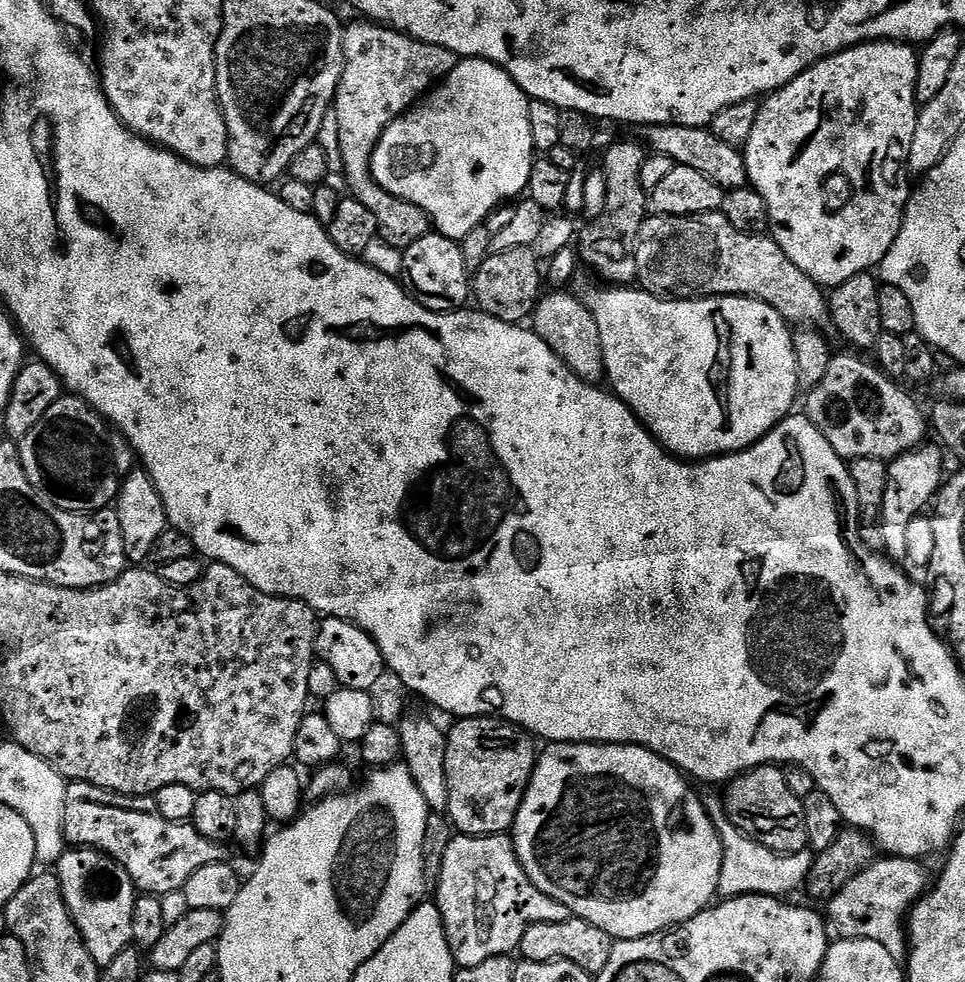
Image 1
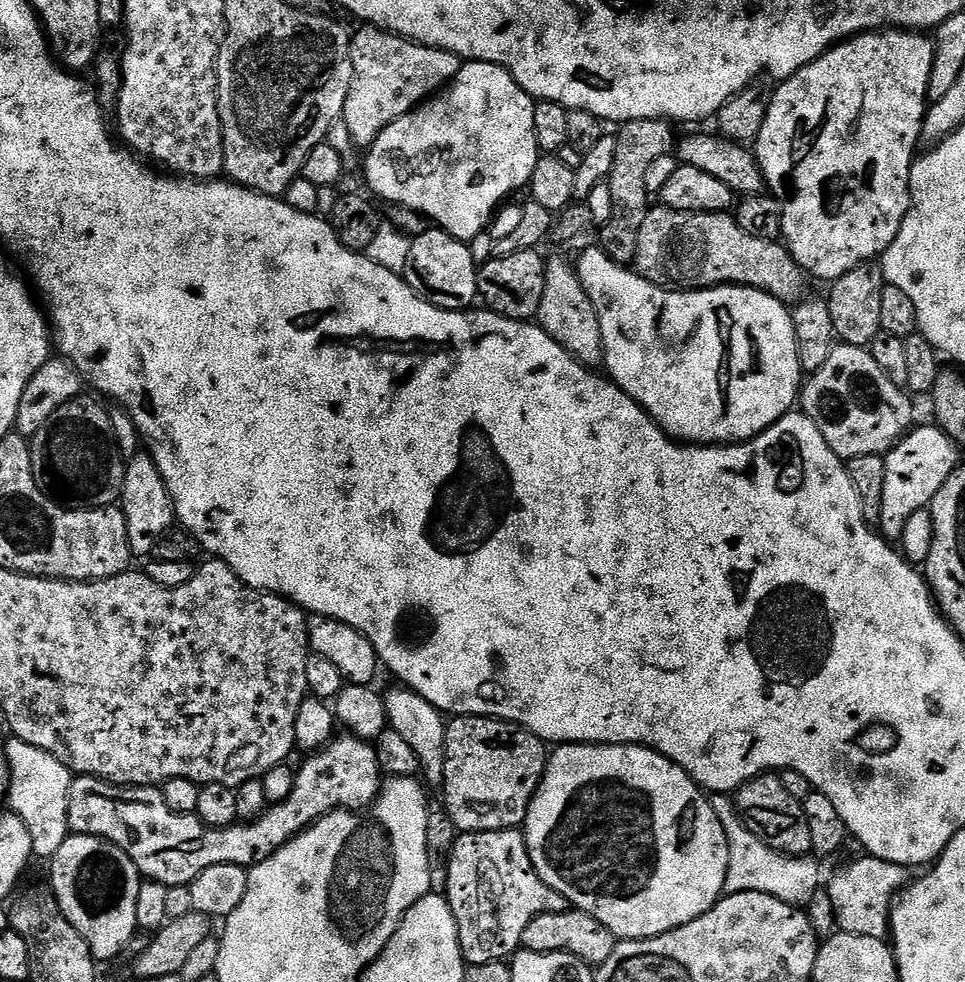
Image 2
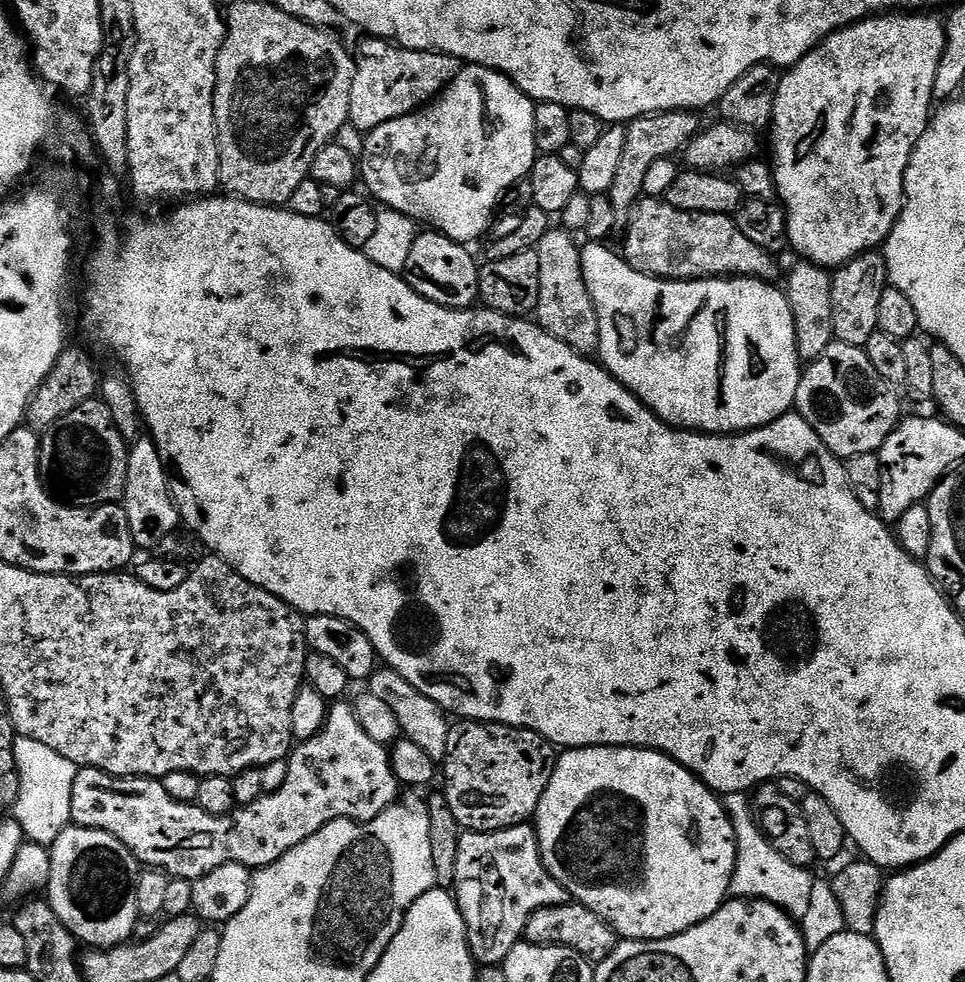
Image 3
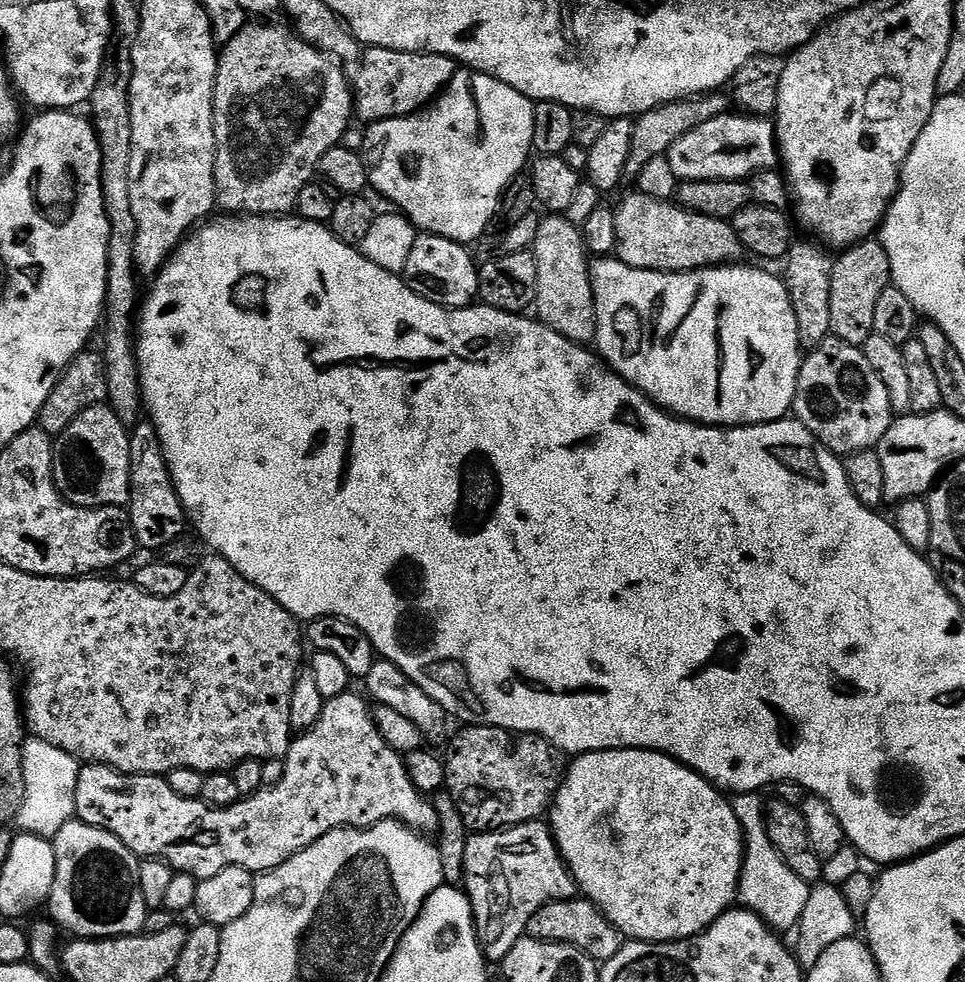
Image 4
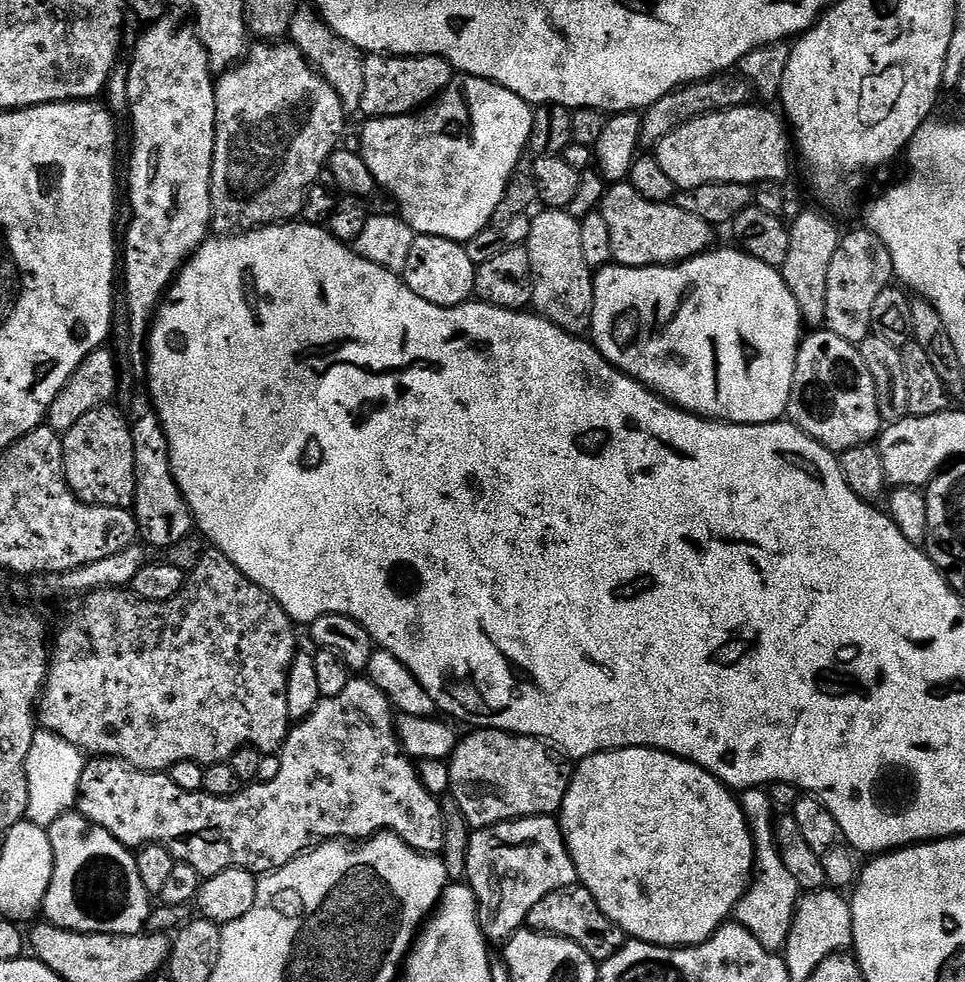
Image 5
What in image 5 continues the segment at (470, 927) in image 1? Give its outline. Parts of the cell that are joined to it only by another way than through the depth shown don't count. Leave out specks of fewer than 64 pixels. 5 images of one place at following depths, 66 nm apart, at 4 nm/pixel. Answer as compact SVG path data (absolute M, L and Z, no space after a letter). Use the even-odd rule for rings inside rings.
M555 815L523 816L520 820L507 820L489 828L475 829L468 843L466 883L476 896L484 939L489 942L507 942L514 933L525 927L530 910L534 910L535 904L542 902L546 894L577 883L576 867L568 853L559 819Z

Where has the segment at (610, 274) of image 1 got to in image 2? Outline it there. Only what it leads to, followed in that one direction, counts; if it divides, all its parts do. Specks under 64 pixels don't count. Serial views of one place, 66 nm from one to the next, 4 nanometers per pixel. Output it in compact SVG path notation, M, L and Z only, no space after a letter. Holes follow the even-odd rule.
M625 120L619 128L620 132L615 133L614 162L606 181L613 199L613 216L599 229L598 244L609 260L628 266L635 261L636 232L650 207L650 193L646 190L646 173L650 170L650 162L654 162L654 158L669 155L678 143L678 135L675 132L677 129L667 120Z

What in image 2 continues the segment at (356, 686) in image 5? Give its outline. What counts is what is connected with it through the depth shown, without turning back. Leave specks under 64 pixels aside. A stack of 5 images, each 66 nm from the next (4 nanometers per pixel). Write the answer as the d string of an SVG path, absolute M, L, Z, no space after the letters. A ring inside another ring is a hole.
M340 734L332 743L303 757L304 765L295 769L296 781L294 790L290 790L290 798L281 804L271 805L262 815L247 824L237 822L229 828L211 828L193 814L178 814L166 806L163 791L159 787L134 788L110 784L99 780L97 776L76 776L70 786L68 799L68 831L77 836L93 836L102 838L118 850L122 850L138 866L141 877L153 884L164 884L168 888L183 888L191 884L202 870L210 870L210 866L219 864L243 864L251 866L260 864L270 858L282 846L290 843L299 832L305 832L309 826L329 816L332 812L347 810L360 812L367 810L376 803L382 787L382 773L378 766L376 749L367 740L359 740L351 734Z

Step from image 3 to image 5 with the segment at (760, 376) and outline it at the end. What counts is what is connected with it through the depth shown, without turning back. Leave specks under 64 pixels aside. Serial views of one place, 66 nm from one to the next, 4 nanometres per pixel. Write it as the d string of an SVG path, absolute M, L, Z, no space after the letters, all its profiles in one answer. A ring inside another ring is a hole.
M713 247L711 250L703 252L700 256L695 256L689 260L684 260L680 264L665 264L659 268L621 268L619 266L601 267L594 276L594 314L592 315L592 327L590 329L591 339L594 341L596 349L605 356L614 368L619 372L624 372L627 376L633 376L638 383L643 384L645 388L649 388L651 392L667 400L669 404L674 404L684 412L692 412L696 416L703 416L710 420L719 420L726 424L774 424L785 419L788 403L790 402L790 386L794 382L794 366L798 358L798 350L802 339L802 321L800 311L798 310L798 302L794 302L794 294L790 294L790 290L786 286L786 282L780 277L779 271L770 266L766 266L766 262L758 262L758 258L754 258L750 253L741 250L739 247L732 248Z

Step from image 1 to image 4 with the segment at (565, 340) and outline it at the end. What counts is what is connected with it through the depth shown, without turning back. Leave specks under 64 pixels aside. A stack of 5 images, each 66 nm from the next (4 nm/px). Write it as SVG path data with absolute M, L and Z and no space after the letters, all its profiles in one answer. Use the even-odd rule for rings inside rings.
M563 214L545 215L530 251L538 266L534 312L540 323L570 342L591 345L596 339L596 299L592 293L590 256L584 246L583 231Z

